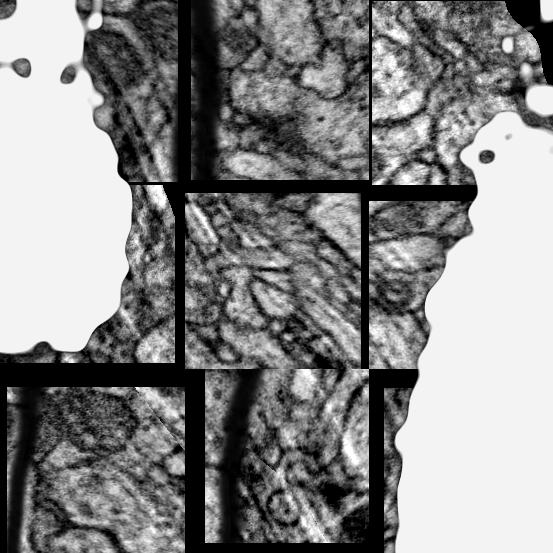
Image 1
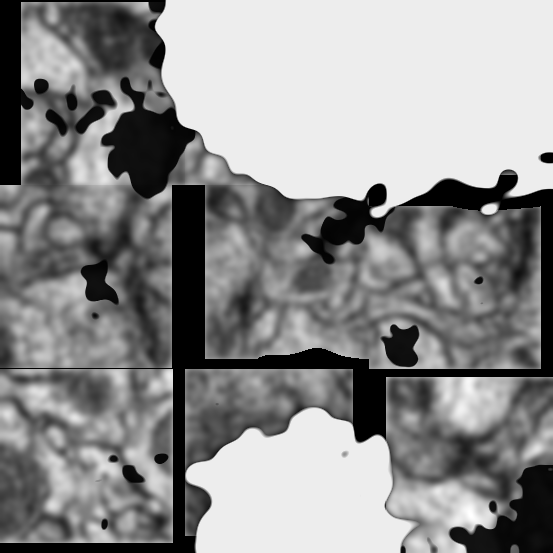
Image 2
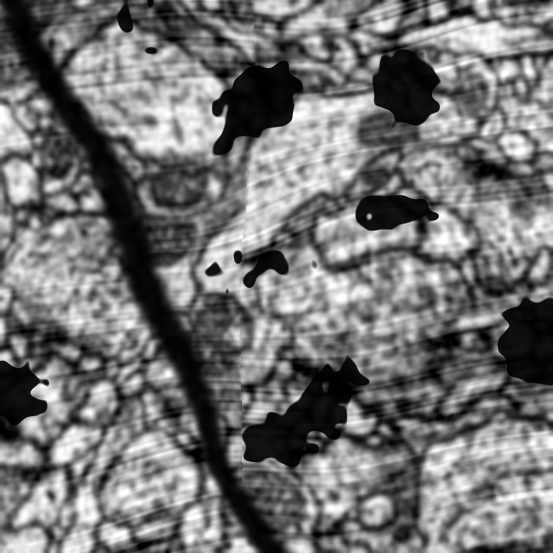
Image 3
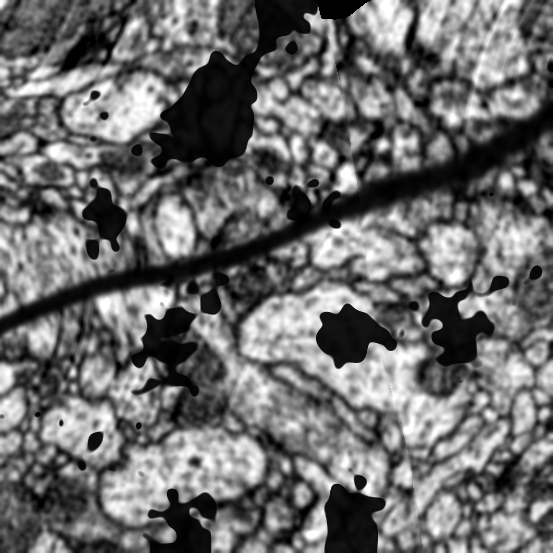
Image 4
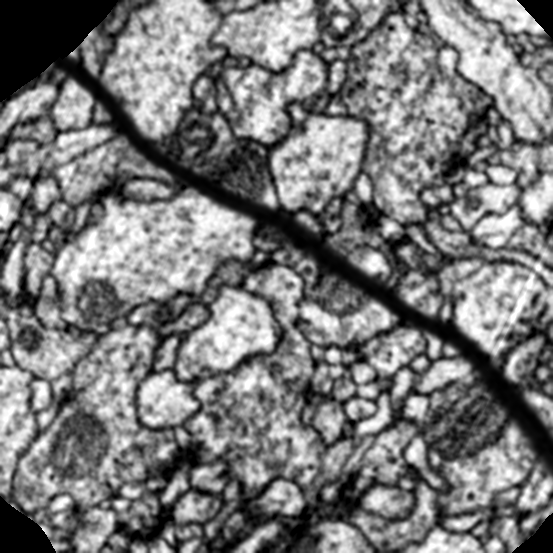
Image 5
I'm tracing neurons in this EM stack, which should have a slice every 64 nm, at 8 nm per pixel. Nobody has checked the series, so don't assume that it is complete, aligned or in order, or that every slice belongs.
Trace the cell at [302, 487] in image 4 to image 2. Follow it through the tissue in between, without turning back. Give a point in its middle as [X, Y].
[509, 457]

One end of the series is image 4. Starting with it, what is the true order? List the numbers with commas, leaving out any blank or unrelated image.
4, 5, 2, 3, 1

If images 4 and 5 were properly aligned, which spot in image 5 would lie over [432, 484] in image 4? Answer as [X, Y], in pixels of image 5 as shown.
[26, 227]

